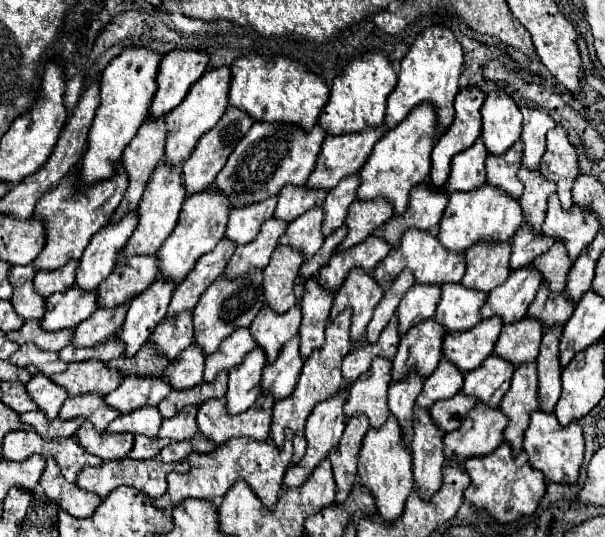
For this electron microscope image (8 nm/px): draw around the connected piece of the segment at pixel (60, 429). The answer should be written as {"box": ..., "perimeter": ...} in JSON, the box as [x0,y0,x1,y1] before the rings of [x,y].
{"box":[20,411,84,439],"perimeter":[[[30,411],[30,413],[20,415],[20,421],[32,425],[32,429],[42,439],[58,439],[58,437],[74,437],[76,429],[82,425],[84,419],[78,417],[78,419],[72,419],[72,421],[62,421],[62,419],[48,421],[42,411]]]}

